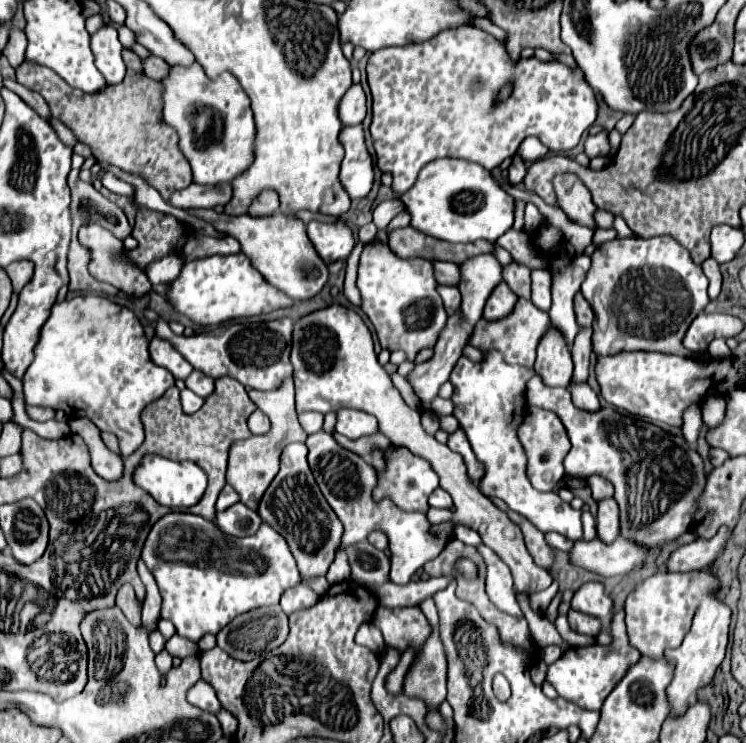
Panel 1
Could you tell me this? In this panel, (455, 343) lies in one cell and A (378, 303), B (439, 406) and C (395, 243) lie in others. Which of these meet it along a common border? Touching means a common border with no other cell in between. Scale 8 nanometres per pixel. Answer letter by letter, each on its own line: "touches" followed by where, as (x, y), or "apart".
A: touches (440, 331)
B: touches (430, 402)
C: touches (473, 255)

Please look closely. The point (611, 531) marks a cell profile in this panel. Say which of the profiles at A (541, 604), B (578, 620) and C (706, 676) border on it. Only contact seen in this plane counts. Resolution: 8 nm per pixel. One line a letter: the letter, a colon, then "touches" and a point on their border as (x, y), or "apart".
A: apart
B: apart
C: apart

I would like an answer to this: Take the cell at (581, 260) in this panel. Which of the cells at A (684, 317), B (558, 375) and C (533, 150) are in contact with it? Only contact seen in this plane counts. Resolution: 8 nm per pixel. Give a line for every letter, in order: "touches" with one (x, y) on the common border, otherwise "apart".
A: touches (586, 273)
B: touches (561, 334)
C: apart

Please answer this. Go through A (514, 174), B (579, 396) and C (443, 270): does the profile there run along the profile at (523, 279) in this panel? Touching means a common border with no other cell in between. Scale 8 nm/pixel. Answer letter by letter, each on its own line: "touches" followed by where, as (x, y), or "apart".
A: apart
B: apart
C: apart

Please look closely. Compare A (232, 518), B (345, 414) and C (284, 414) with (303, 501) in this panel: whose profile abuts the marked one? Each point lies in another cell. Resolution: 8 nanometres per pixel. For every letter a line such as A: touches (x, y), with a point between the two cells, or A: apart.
A: touches (259, 516)
B: apart
C: touches (278, 469)

